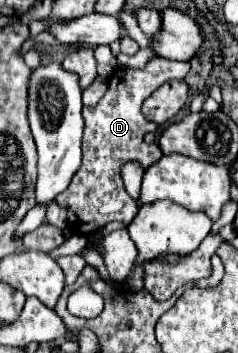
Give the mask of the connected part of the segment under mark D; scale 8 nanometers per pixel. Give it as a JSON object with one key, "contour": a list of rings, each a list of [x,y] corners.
{"contour":[[[161,57],[149,61],[145,69],[117,69],[109,77],[109,89],[105,97],[95,107],[83,107],[83,163],[75,173],[69,189],[59,193],[59,197],[55,199],[61,207],[67,209],[67,223],[71,229],[75,229],[81,235],[93,235],[111,221],[131,223],[139,205],[125,191],[121,167],[127,161],[135,161],[143,169],[149,169],[153,161],[159,161],[159,151],[155,151],[155,145],[145,145],[143,141],[143,137],[147,133],[155,133],[159,125],[141,117],[141,105],[167,79],[183,79],[187,71],[189,63],[169,61]]]}

